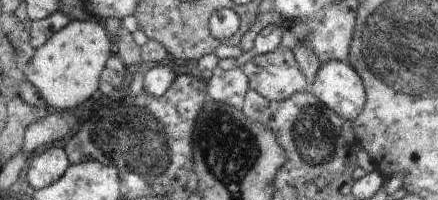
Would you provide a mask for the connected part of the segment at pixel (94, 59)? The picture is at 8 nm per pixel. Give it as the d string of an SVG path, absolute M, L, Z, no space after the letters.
M70 20L60 31L57 31L35 50L24 77L40 93L51 110L68 111L80 107L99 88L102 70L108 58L115 54L115 42L112 41L106 28L94 21Z

